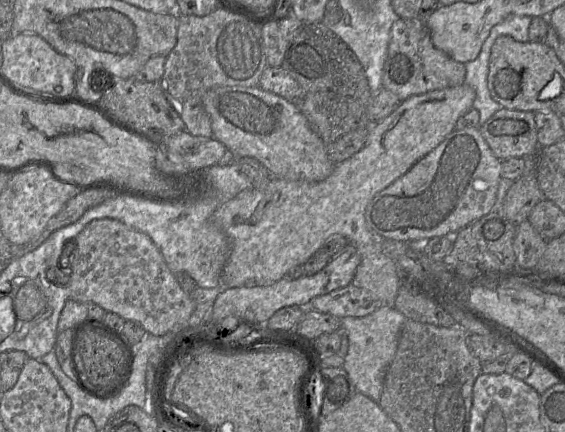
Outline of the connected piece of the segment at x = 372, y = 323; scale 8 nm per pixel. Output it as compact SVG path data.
M384 304L367 316L344 317L340 320L341 331L347 335L349 341L343 369L347 372L357 392L379 402L386 371L395 357L400 332L407 318L392 304Z

